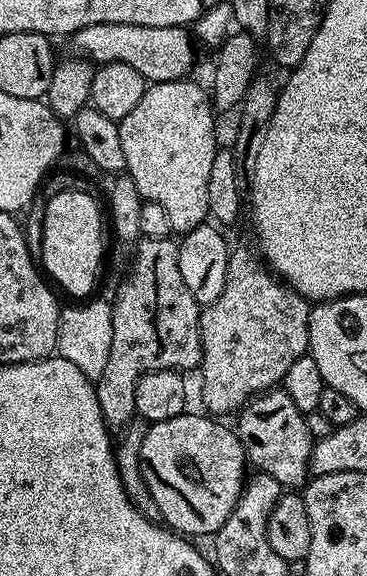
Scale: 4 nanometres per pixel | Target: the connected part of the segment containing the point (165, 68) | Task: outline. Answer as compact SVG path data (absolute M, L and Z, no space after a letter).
M100 23L87 25L71 36L71 43L78 56L94 65L122 63L131 65L150 84L184 79L193 67L195 39L185 27L148 27L126 23Z

